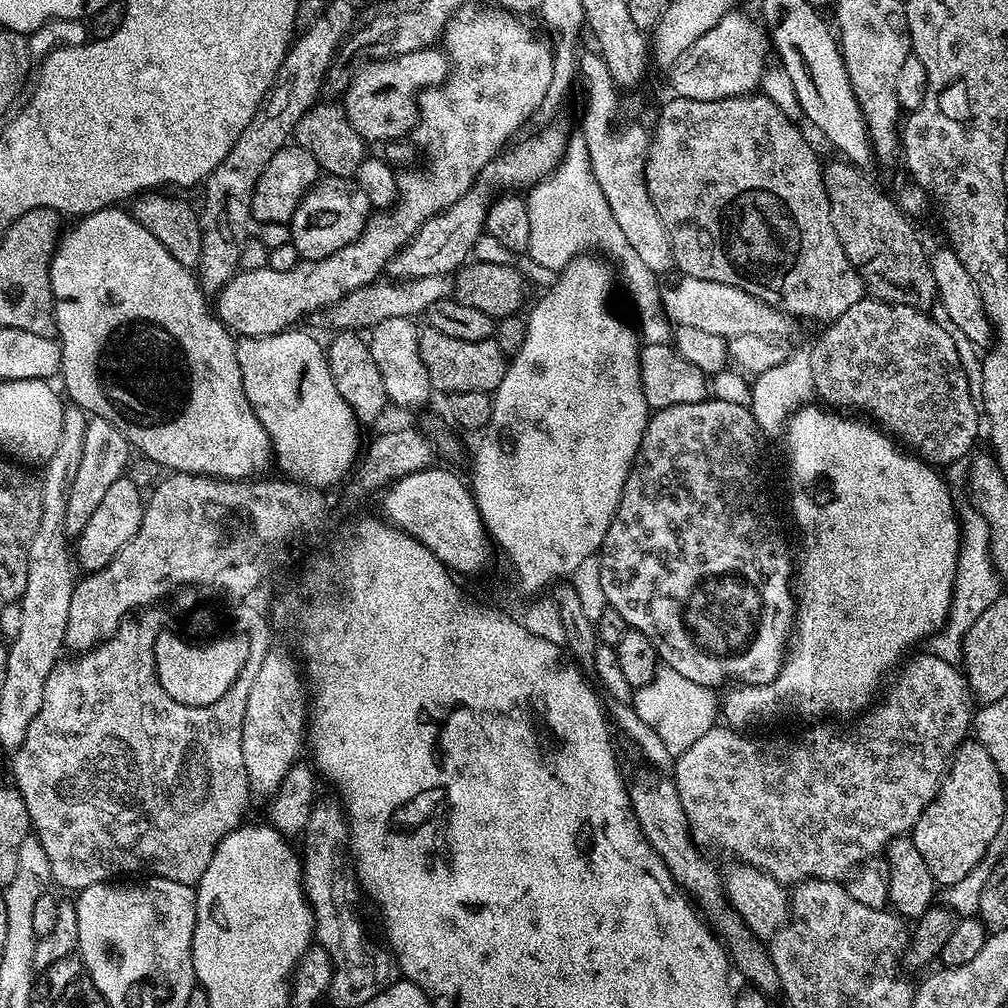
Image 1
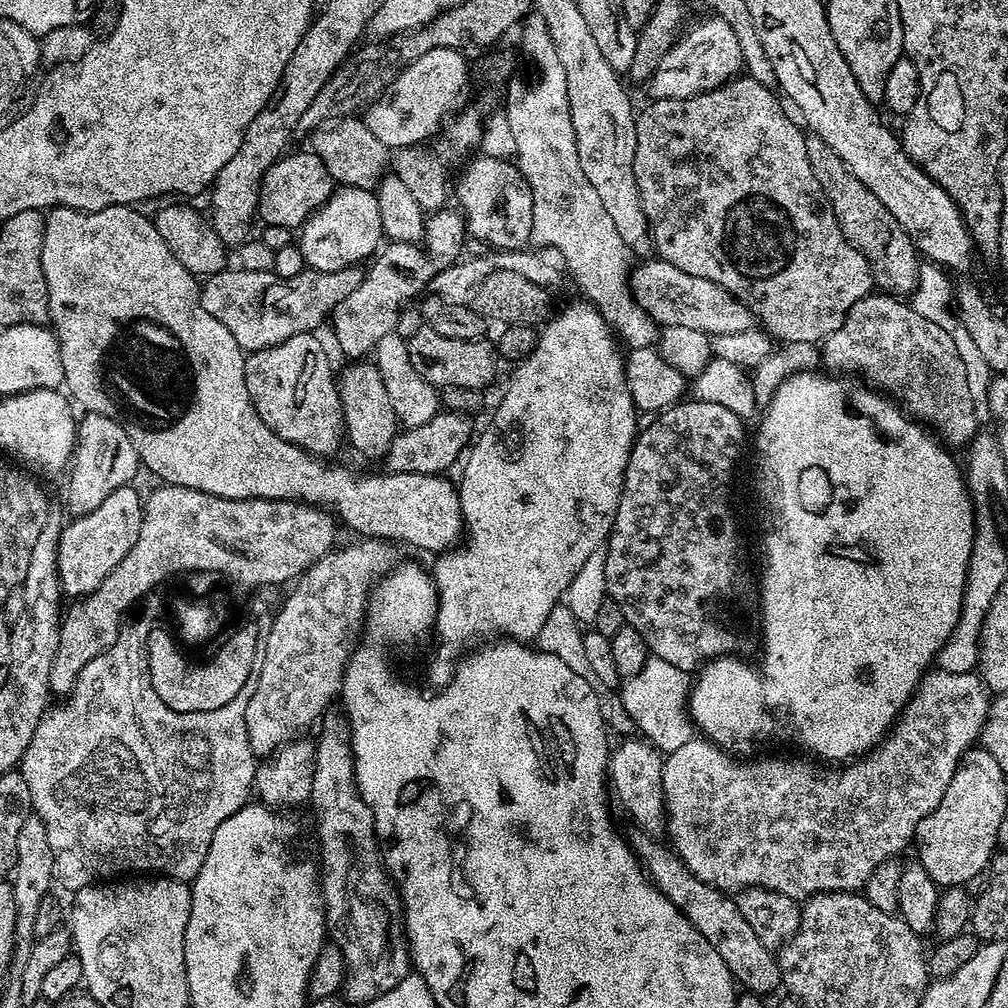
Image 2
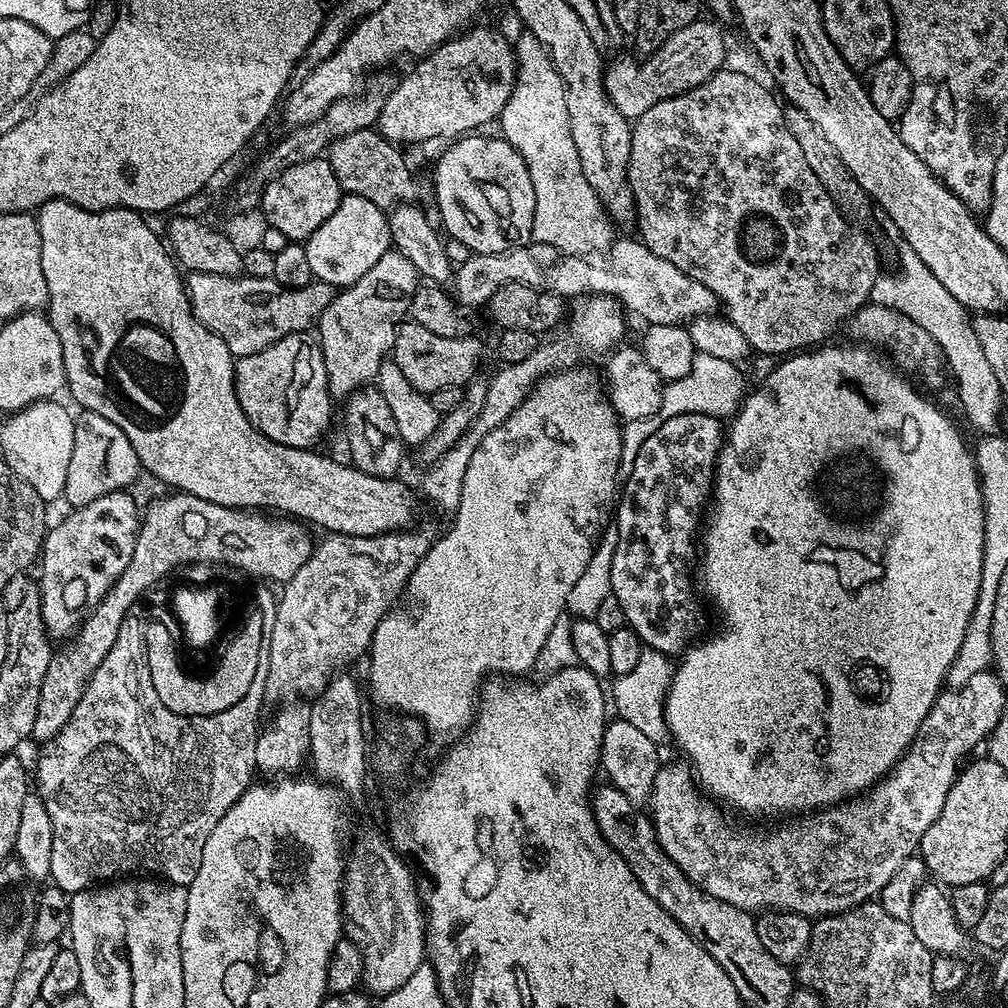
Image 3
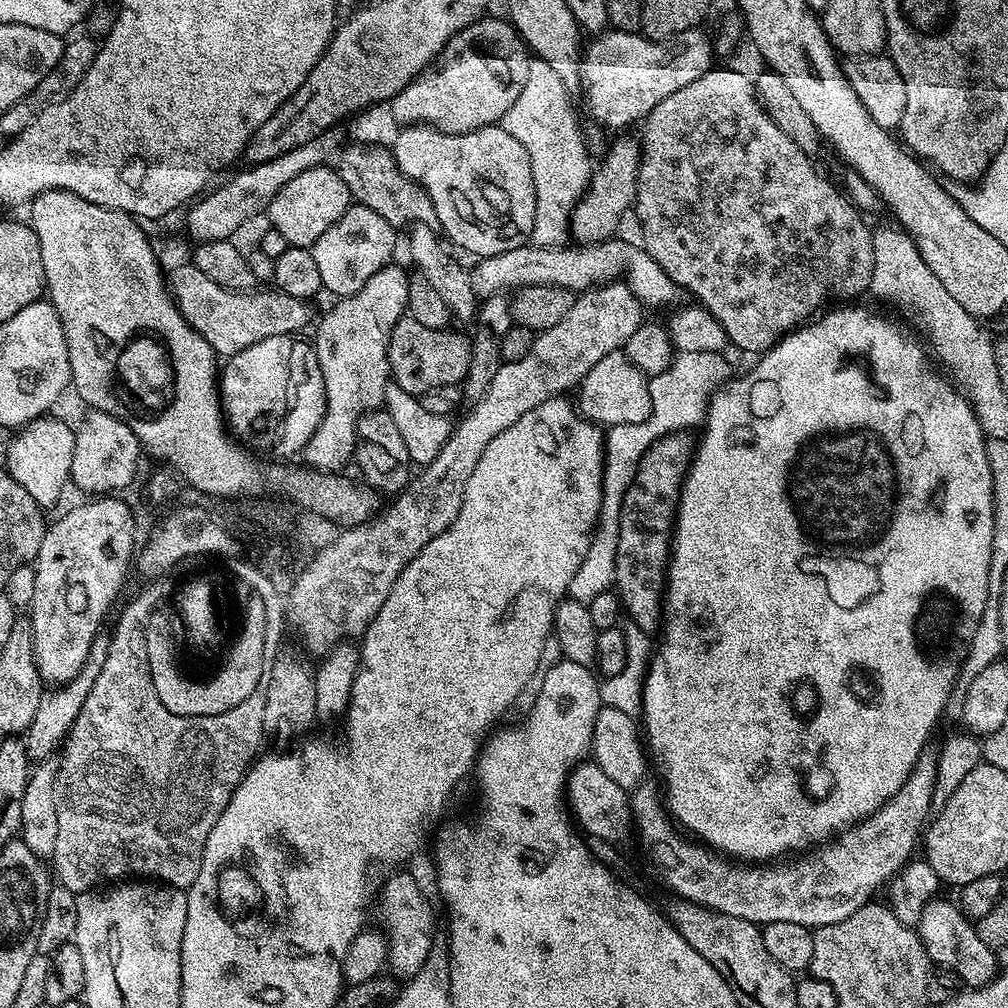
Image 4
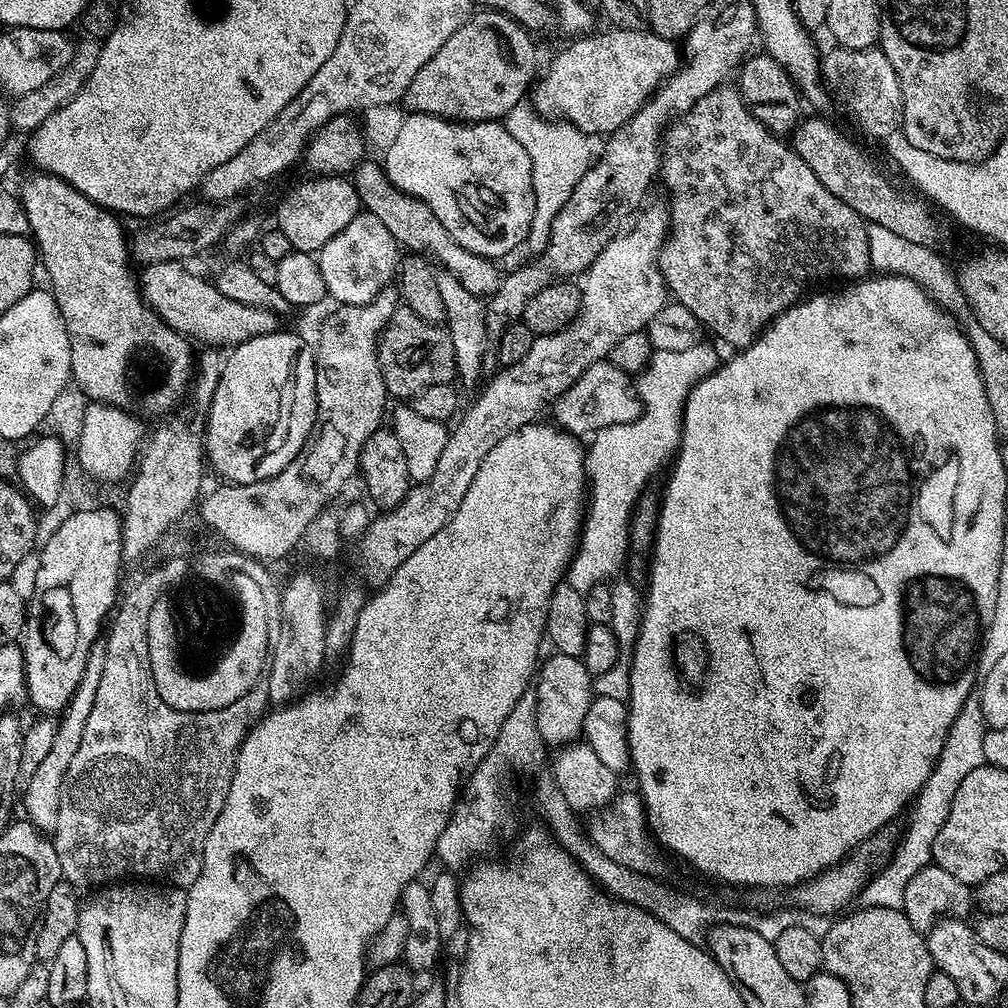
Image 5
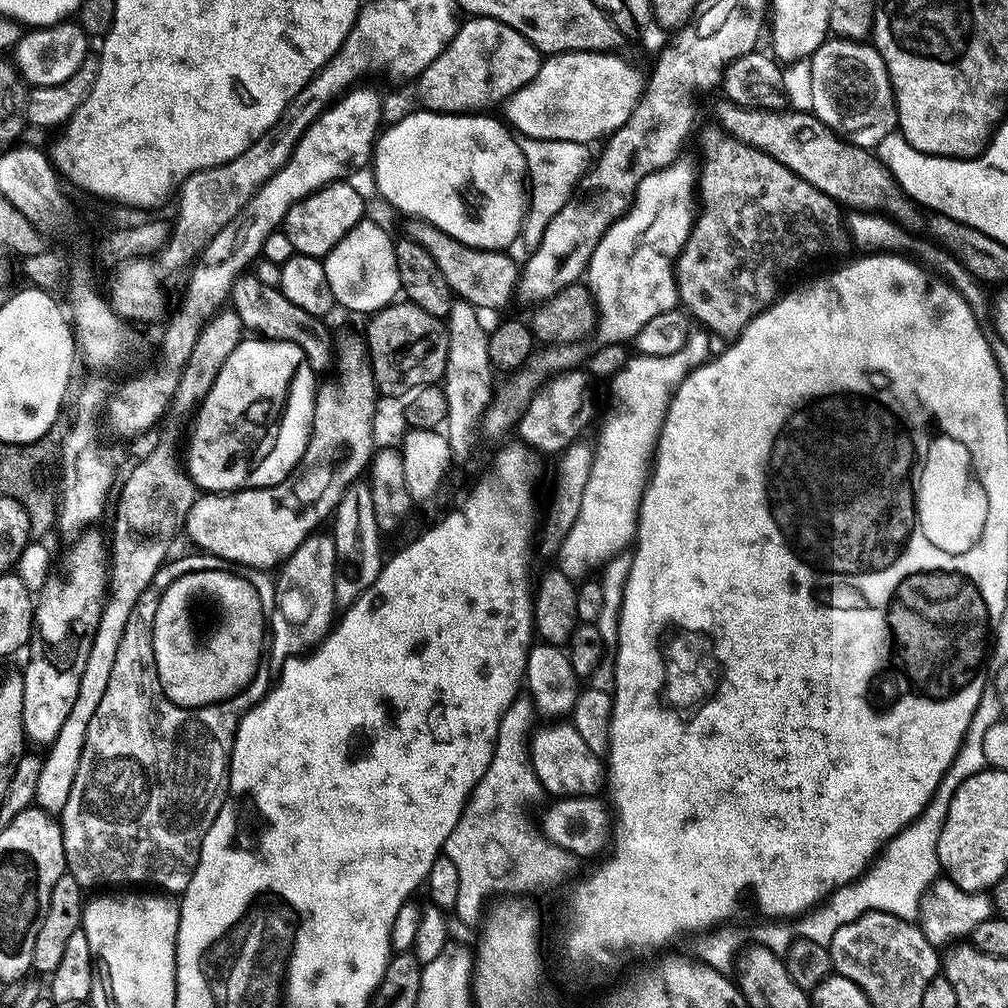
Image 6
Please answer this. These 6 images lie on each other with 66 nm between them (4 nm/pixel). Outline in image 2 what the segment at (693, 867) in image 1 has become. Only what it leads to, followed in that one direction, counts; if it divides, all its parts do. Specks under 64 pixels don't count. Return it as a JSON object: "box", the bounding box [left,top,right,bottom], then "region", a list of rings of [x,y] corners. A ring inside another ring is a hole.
{"box":[608,738,668,837],"region":[[[624,738],[619,743],[617,748],[615,745],[611,749],[608,762],[611,791],[615,799],[617,796],[621,806],[628,811],[635,827],[642,829],[648,836],[663,837],[668,827],[668,811],[664,809],[662,790],[664,756],[644,738]]]}

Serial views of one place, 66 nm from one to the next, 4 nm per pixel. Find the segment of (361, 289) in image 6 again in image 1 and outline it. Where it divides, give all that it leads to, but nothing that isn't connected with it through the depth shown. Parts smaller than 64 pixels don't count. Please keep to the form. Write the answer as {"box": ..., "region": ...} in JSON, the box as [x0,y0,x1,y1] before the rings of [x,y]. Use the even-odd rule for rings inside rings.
{"box":[291,175,370,260],"region":[[[325,175],[302,198],[291,218],[292,243],[302,260],[321,260],[354,242],[368,225],[370,205],[355,179]]]}

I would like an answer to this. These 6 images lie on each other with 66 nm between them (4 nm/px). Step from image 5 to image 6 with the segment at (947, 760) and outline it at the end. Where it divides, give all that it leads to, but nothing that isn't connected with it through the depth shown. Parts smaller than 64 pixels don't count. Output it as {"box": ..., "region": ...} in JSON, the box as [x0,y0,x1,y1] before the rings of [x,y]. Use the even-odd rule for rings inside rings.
{"box":[856,695,1001,904],"region":[[[984,695],[978,702],[973,717],[969,720],[969,726],[961,738],[960,748],[954,754],[953,761],[944,772],[942,780],[938,782],[938,786],[928,800],[928,805],[922,810],[922,814],[918,814],[916,820],[911,820],[900,831],[900,835],[896,839],[888,841],[886,850],[881,851],[878,859],[860,879],[860,892],[856,892],[856,896],[860,896],[860,900],[868,900],[868,904],[872,904],[872,900],[876,900],[876,904],[884,904],[884,900],[888,900],[888,904],[892,904],[892,896],[896,896],[896,892],[888,892],[888,884],[892,884],[892,888],[896,888],[896,884],[900,884],[900,896],[904,896],[904,900],[908,900],[908,896],[912,896],[912,892],[916,892],[916,888],[920,888],[920,880],[928,880],[928,876],[935,880],[941,875],[942,869],[938,862],[936,843],[938,834],[942,834],[948,807],[958,786],[962,786],[962,782],[966,778],[985,771],[982,741],[986,738],[986,730],[990,730],[990,726],[994,726],[1001,719],[1000,704],[996,701],[995,695]]]}

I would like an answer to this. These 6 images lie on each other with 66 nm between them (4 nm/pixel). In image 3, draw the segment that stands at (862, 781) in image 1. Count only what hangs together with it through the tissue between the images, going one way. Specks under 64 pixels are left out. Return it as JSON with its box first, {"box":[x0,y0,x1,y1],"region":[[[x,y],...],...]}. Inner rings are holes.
{"box":[650,670,1005,918],"region":[[[992,670],[974,674],[974,678],[970,678],[970,682],[959,690],[941,691],[911,746],[905,750],[904,757],[866,794],[853,795],[833,807],[793,819],[796,820],[793,824],[784,824],[773,832],[739,832],[731,828],[724,821],[723,814],[715,808],[717,805],[702,794],[693,769],[687,763],[661,763],[650,797],[650,819],[656,827],[658,842],[694,887],[701,888],[712,898],[718,898],[718,902],[730,902],[730,906],[738,906],[753,914],[771,910],[819,918],[867,904],[879,897],[882,886],[894,878],[906,858],[917,855],[922,834],[926,834],[926,830],[934,826],[938,814],[942,814],[946,794],[950,794],[950,786],[958,775],[960,758],[975,744],[983,745],[987,741],[994,726],[998,726],[1005,699],[1005,685]]]}

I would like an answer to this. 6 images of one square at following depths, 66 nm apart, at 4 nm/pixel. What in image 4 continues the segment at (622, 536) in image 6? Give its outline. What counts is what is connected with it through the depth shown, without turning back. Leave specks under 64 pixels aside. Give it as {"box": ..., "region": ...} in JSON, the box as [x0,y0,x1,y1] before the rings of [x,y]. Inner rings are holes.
{"box":[568,352,733,605],"region":[[[724,352],[679,353],[668,369],[649,379],[648,389],[652,403],[650,418],[646,418],[646,422],[641,424],[613,424],[607,429],[600,521],[596,523],[596,530],[592,533],[590,550],[586,550],[586,558],[582,558],[578,574],[574,574],[574,579],[570,581],[568,596],[571,599],[588,605],[591,600],[598,598],[598,594],[609,591],[615,585],[622,498],[626,498],[626,490],[630,490],[640,459],[654,441],[669,436],[672,432],[691,429],[691,424],[699,425],[703,421],[708,410],[708,401],[733,375],[726,357]]]}

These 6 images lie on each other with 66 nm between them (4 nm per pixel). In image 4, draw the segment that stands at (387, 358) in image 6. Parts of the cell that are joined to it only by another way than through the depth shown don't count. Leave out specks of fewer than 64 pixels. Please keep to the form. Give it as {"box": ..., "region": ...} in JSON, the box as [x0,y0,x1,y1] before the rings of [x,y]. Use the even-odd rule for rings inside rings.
{"box":[388,315,472,397],"region":[[[405,315],[392,328],[388,343],[388,370],[391,379],[402,390],[420,397],[438,386],[460,384],[470,366],[472,346],[467,335],[459,336],[453,330],[430,330],[422,322]]]}

